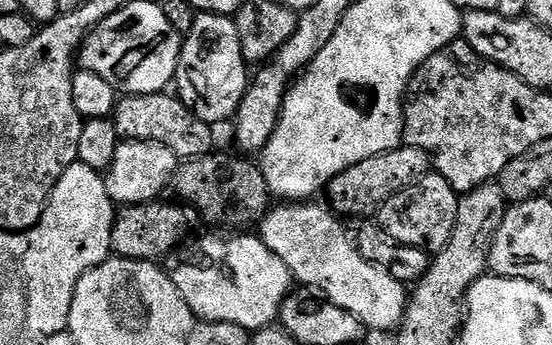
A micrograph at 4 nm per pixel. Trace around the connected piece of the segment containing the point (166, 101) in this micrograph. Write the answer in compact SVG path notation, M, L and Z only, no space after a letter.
M169 92L160 94L130 94L122 97L118 101L116 110L111 115L111 121L117 125L118 139L131 142L158 142L167 148L171 148L171 152L175 152L178 159L181 160L203 157L206 154L214 153L215 150L215 146L213 146L214 127L210 123L199 120L199 116L195 116L195 112L191 112L181 103L180 98Z

